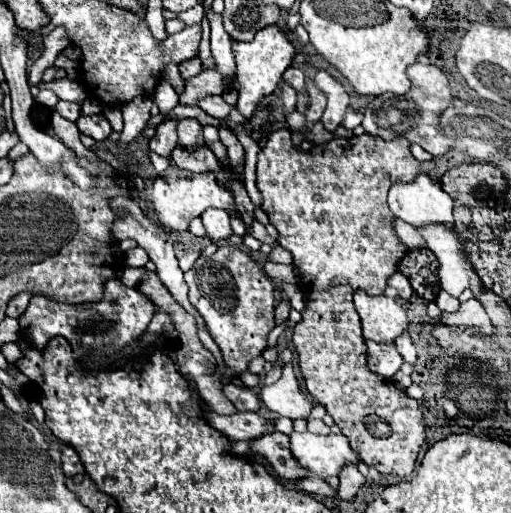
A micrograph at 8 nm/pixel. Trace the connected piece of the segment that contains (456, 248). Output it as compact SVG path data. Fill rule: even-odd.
M427 227L425 231L419 229L419 233L439 259L441 287L453 297L459 297L469 287L469 259L461 239L445 227Z

